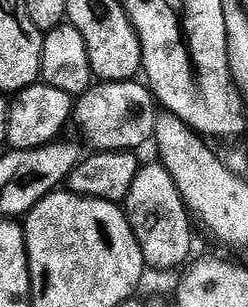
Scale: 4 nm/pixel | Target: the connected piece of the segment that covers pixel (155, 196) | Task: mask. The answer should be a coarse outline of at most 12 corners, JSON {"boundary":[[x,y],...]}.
{"boundary":[[160,161],[123,210],[150,268],[184,268],[191,213]]}

